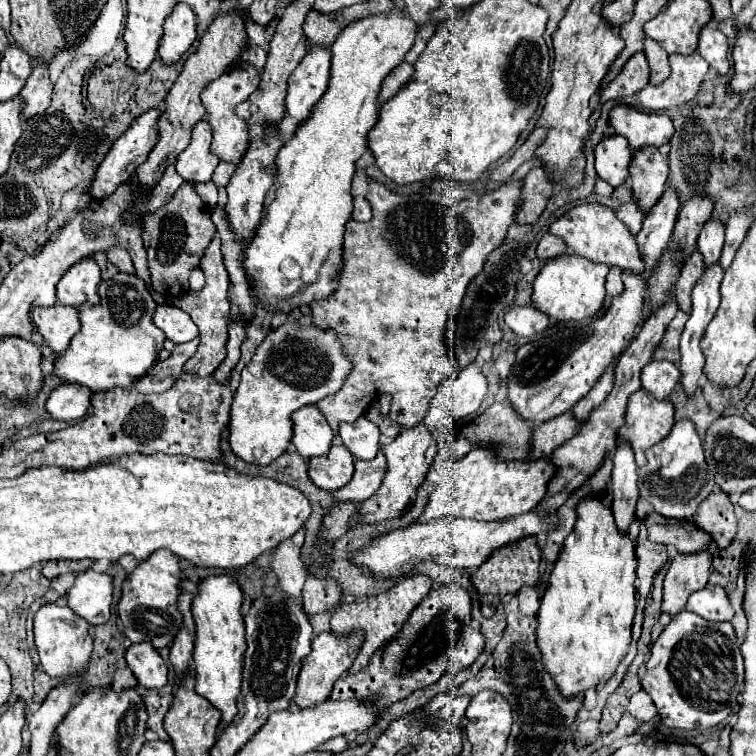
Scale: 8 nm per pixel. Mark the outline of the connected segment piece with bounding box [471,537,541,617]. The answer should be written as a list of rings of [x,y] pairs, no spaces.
[[[523,537],[523,541],[515,543],[515,551],[511,545],[503,545],[491,553],[491,557],[471,575],[471,585],[479,593],[481,611],[485,617],[491,617],[495,613],[497,603],[511,593],[517,593],[523,585],[535,585],[539,581],[539,563],[541,563],[541,551],[535,545],[535,537]]]

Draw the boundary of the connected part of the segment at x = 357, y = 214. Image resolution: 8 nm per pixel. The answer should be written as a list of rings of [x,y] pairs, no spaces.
[[[355,197],[353,219],[355,221],[369,221],[371,219],[371,205],[369,205],[369,201],[365,197]]]

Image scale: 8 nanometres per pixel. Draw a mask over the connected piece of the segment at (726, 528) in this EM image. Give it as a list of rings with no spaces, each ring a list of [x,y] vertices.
[[[711,493],[701,501],[693,521],[699,529],[711,533],[719,549],[725,549],[737,535],[737,517],[727,493]]]

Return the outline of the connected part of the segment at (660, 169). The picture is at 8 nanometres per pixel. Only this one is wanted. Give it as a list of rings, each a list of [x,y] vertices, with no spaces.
[[[647,145],[647,149],[635,151],[629,165],[629,175],[639,207],[643,211],[649,211],[665,191],[669,165],[659,149],[651,149],[651,145]]]

